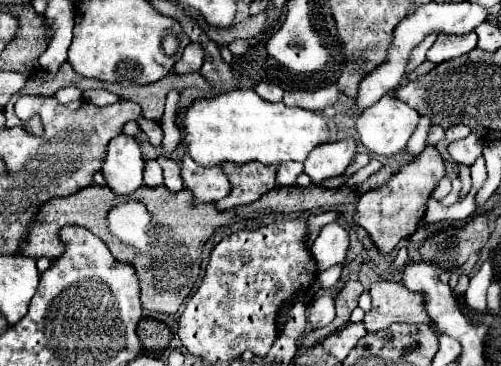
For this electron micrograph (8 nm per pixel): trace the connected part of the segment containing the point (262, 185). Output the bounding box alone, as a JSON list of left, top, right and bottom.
[215,161,277,211]

